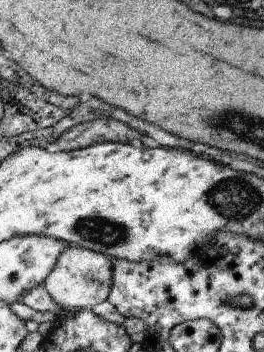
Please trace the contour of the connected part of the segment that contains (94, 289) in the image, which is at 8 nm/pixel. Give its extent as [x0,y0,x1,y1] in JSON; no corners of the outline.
[41,244,113,314]

